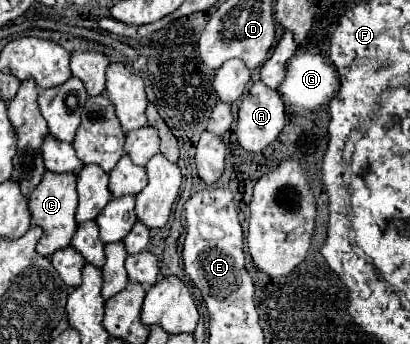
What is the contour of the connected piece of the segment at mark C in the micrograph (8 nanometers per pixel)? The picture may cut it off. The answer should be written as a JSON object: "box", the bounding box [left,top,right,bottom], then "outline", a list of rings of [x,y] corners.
{"box":[29,172,77,256],"outline":[[[45,172],[41,184],[31,192],[29,196],[29,214],[31,214],[31,224],[43,228],[43,236],[37,242],[37,252],[41,256],[51,256],[53,252],[69,246],[77,222],[75,222],[75,208],[77,208],[77,190],[75,190],[75,174],[51,174]]]}

